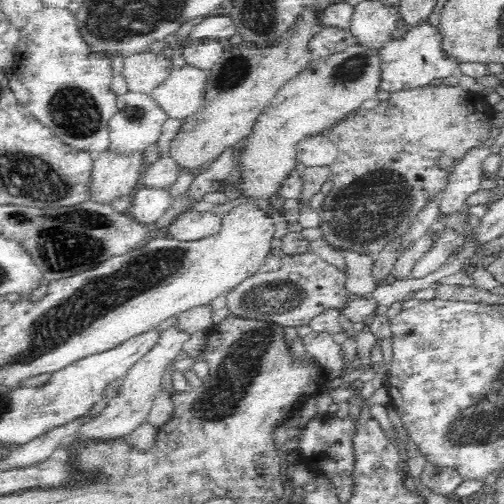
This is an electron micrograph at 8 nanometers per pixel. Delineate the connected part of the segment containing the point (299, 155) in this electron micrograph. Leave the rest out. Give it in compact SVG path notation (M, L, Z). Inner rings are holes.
M325 132L308 136L295 146L295 160L307 166L329 166L338 154L336 143Z

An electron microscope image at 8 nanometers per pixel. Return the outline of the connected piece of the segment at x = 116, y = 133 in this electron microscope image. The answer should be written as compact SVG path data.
M128 91L117 97L116 115L110 120L112 144L110 149L126 149L126 151L144 151L146 146L159 140L162 126L169 115L153 100L150 93Z

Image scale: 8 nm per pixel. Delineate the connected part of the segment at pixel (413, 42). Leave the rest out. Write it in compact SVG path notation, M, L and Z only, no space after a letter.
M426 17L407 27L408 30L400 38L388 40L380 48L383 75L379 89L392 93L406 88L426 86L436 79L455 80L461 61L444 49L444 35L440 27L434 26Z

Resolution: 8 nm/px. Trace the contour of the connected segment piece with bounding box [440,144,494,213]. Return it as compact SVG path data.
M476 145L469 148L460 162L454 166L448 177L447 186L443 192L441 213L464 209L464 200L480 189L482 182L481 164L492 152L488 145Z

